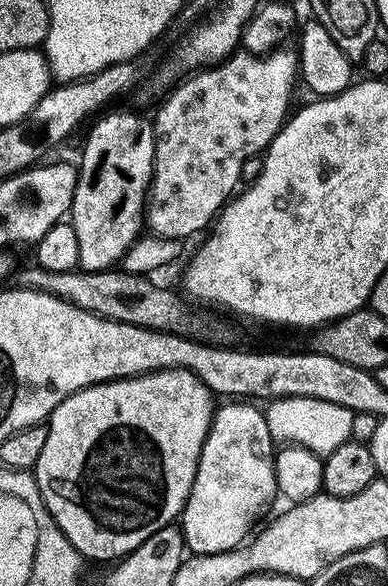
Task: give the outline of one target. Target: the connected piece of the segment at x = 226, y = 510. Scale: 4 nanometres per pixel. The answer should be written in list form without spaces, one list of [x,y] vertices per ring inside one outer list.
[[[223,403],[211,418],[211,430],[201,451],[197,475],[181,514],[181,532],[188,554],[227,553],[238,549],[256,528],[255,520],[266,511],[267,504],[276,500],[277,445],[269,431],[266,412],[255,405],[258,404]]]

